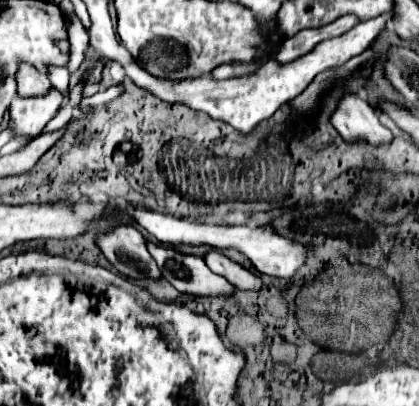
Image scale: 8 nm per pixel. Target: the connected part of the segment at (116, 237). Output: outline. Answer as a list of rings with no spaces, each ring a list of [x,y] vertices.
[[[118,225],[112,231],[98,233],[96,245],[118,273],[130,279],[140,279],[140,271],[148,271],[152,279],[160,277],[160,269],[148,253],[144,237],[132,225]]]

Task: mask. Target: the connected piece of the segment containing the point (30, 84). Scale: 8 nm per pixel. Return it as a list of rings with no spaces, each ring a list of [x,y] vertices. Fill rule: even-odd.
[[[28,63],[20,65],[20,69],[16,71],[16,81],[18,81],[16,91],[20,97],[38,97],[52,87],[48,77],[38,73],[34,65],[28,65]]]

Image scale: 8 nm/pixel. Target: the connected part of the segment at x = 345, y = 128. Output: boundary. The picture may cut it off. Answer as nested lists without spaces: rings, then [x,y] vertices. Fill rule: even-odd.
[[[346,93],[330,117],[334,129],[348,141],[368,141],[370,145],[384,145],[392,141],[392,131],[378,121],[376,109],[356,93]]]

